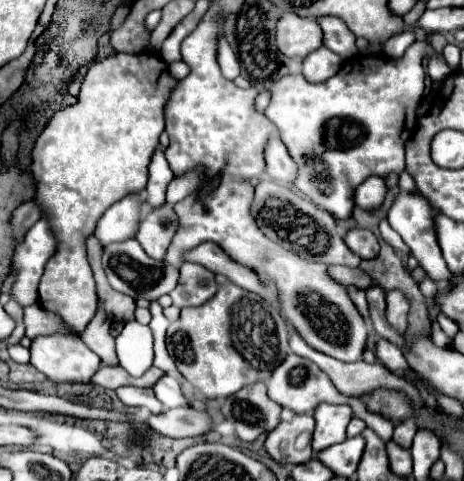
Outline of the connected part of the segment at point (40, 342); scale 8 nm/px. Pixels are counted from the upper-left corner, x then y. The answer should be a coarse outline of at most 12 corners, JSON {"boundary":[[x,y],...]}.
{"boundary":[[38,336],[30,362],[52,382],[86,384],[102,366],[80,336]]}

